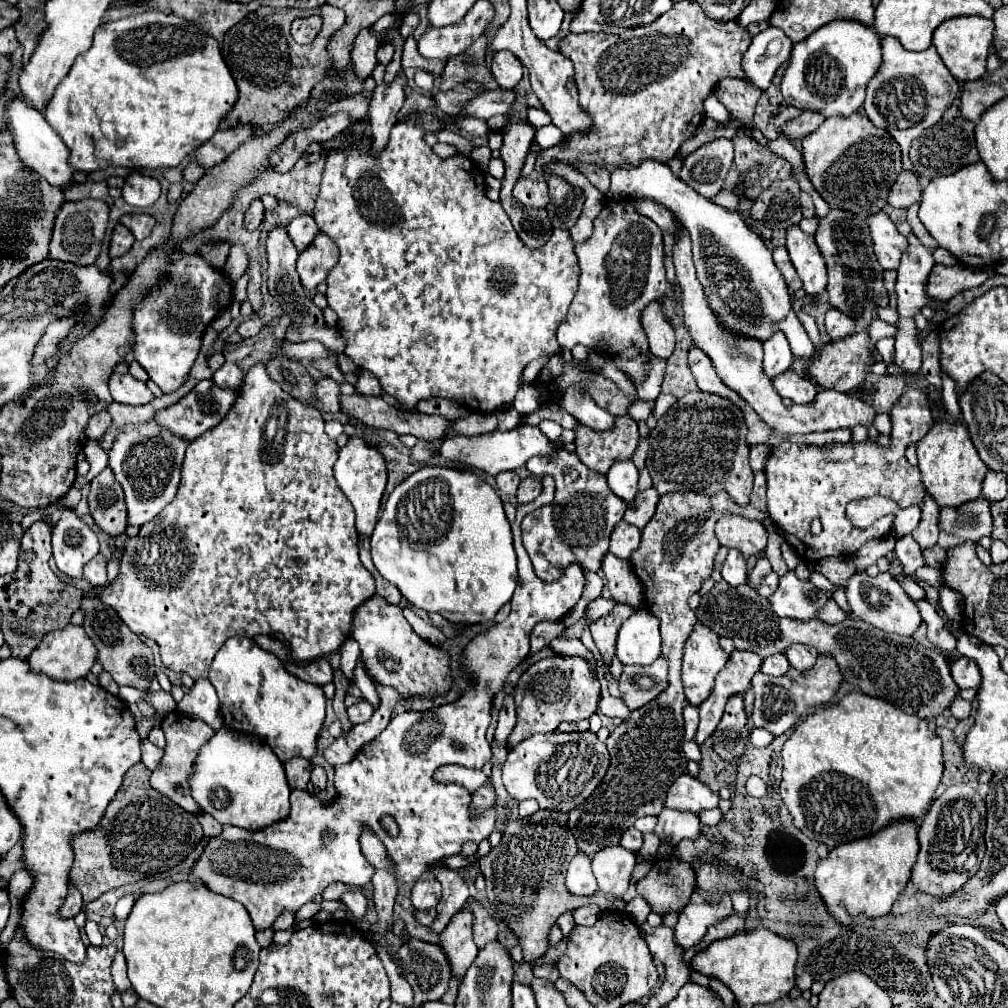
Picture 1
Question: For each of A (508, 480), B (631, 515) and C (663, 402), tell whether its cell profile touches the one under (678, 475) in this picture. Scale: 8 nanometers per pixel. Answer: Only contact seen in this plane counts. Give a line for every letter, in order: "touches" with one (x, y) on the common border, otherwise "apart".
A: apart
B: touches (657, 490)
C: touches (666, 410)

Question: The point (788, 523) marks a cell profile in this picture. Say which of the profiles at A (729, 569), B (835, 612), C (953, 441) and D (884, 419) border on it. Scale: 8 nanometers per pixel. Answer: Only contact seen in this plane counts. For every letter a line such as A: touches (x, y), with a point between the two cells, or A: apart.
A: apart
B: apart
C: touches (921, 480)
D: touches (891, 422)

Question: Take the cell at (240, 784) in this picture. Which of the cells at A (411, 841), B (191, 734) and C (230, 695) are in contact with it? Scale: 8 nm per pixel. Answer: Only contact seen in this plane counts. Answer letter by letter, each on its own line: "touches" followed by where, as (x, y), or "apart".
A: touches (266, 826)
B: touches (193, 771)
C: touches (256, 737)

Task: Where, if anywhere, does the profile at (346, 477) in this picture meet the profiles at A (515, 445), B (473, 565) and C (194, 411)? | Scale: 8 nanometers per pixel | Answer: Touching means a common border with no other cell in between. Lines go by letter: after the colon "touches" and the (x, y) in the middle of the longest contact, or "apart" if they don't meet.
A: apart
B: touches (374, 527)
C: apart

